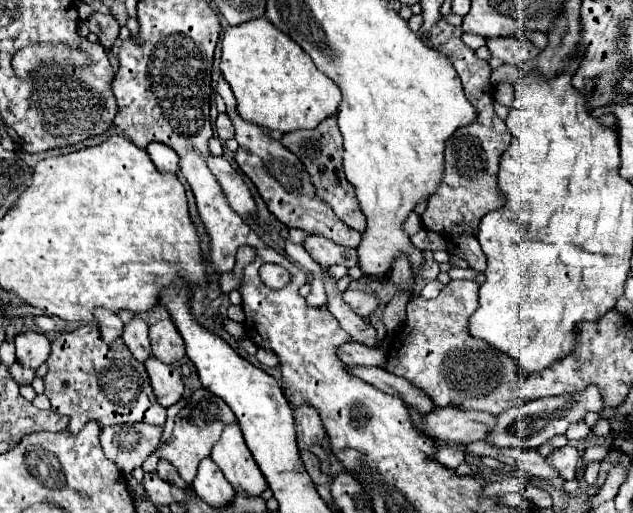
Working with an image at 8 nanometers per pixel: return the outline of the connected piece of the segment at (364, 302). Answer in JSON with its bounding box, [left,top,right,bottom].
[343,290,379,318]

